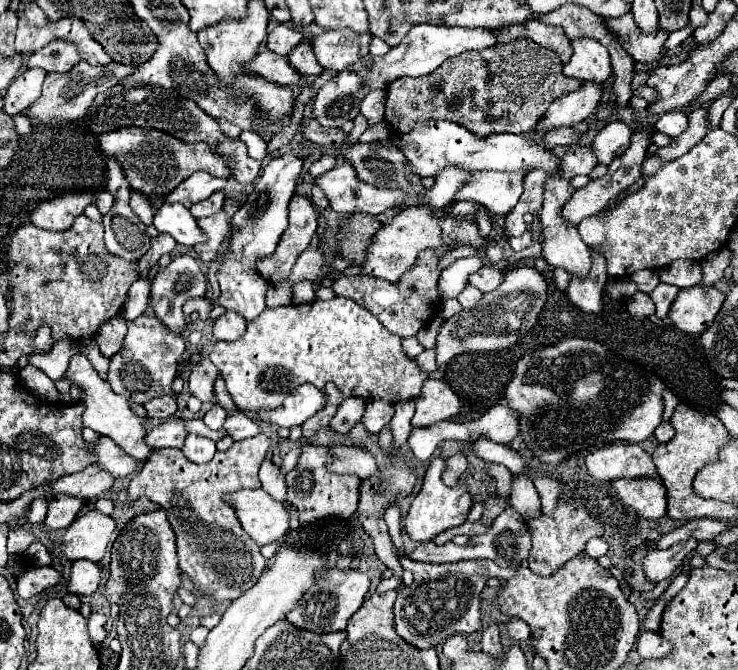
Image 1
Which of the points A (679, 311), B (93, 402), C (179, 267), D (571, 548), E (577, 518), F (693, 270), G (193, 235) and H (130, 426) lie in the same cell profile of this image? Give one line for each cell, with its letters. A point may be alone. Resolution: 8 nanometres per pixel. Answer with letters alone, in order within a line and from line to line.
A
B H
C
D E
F
G

